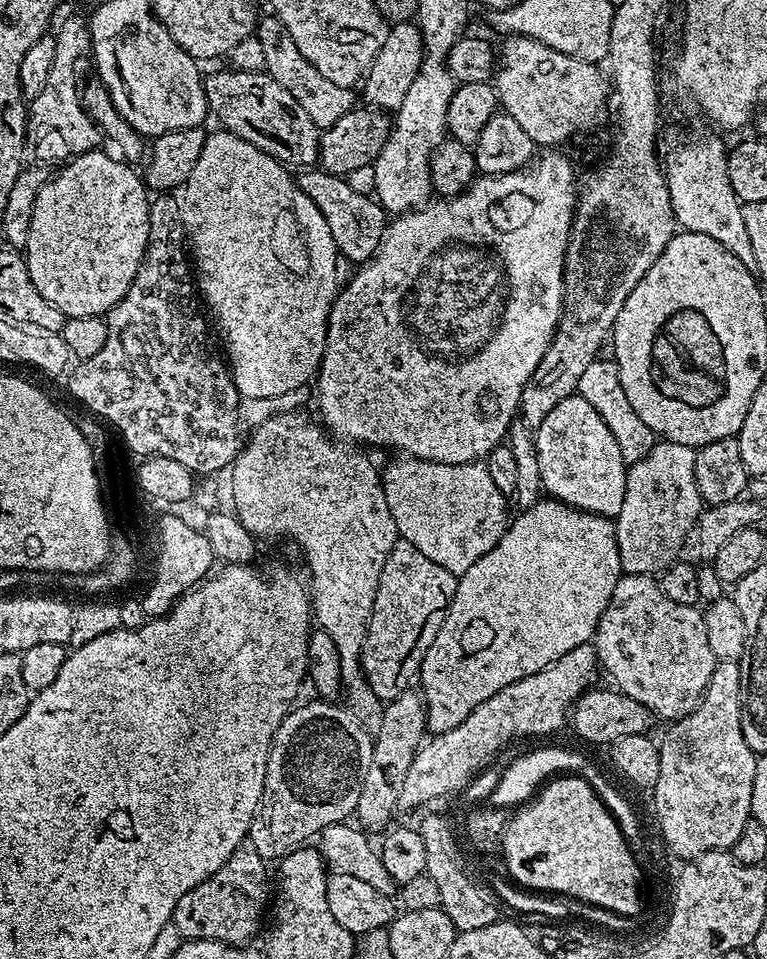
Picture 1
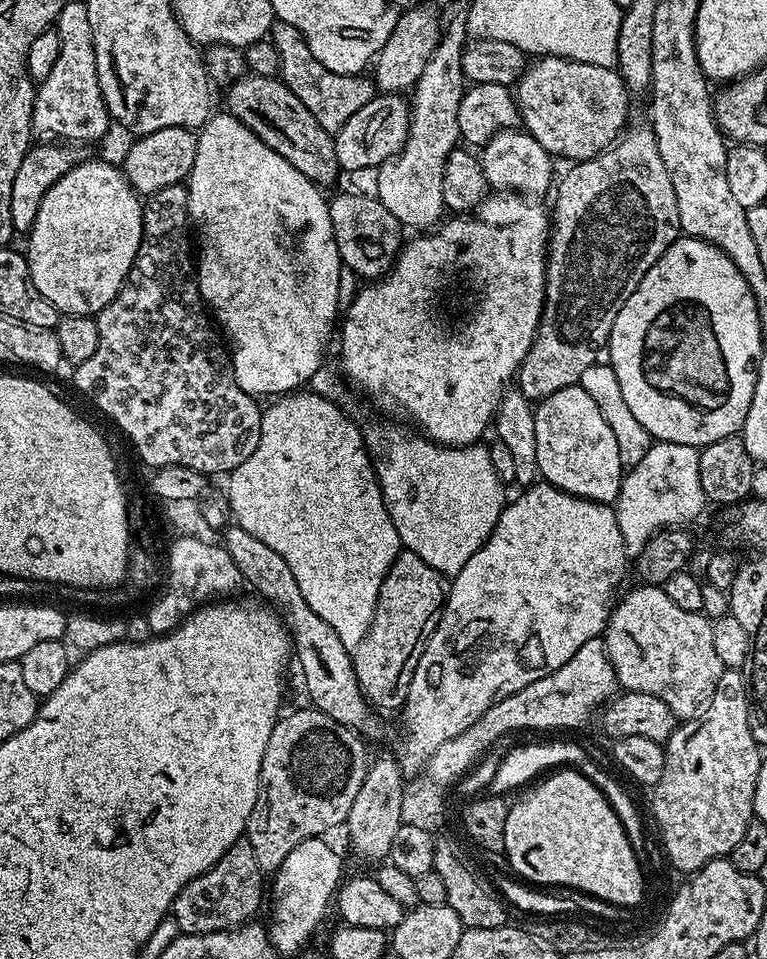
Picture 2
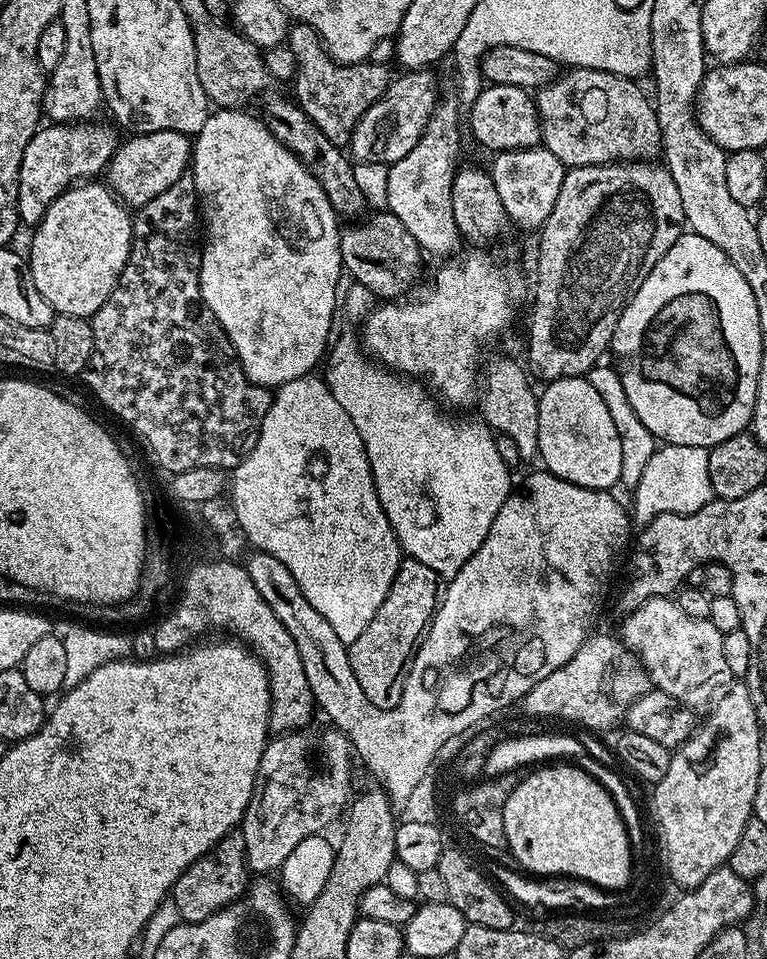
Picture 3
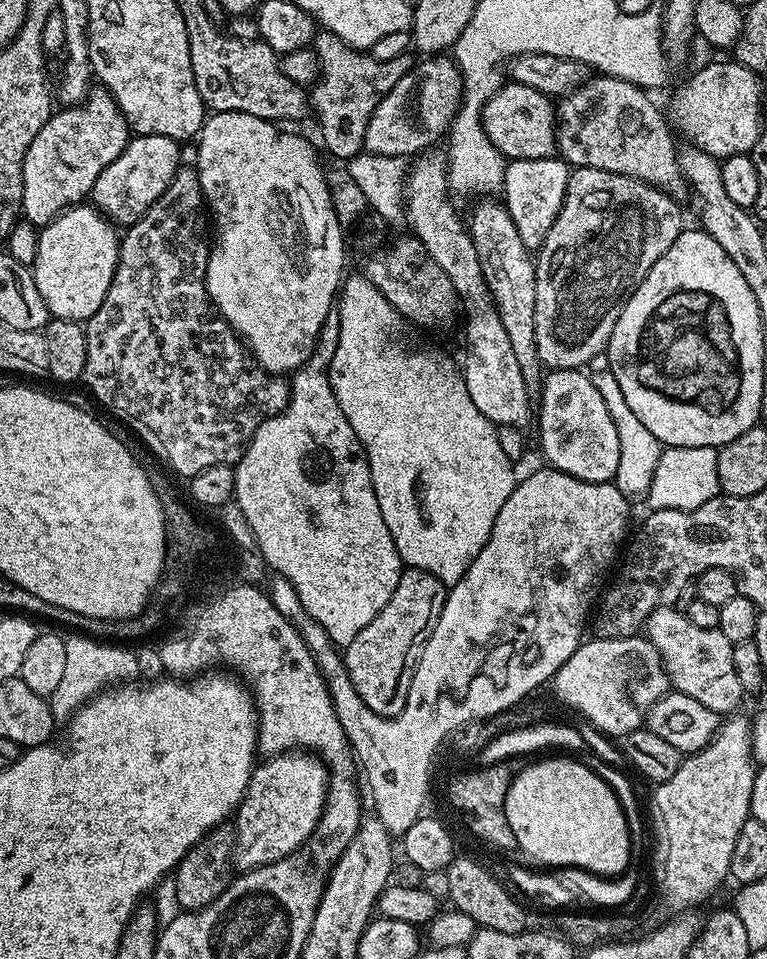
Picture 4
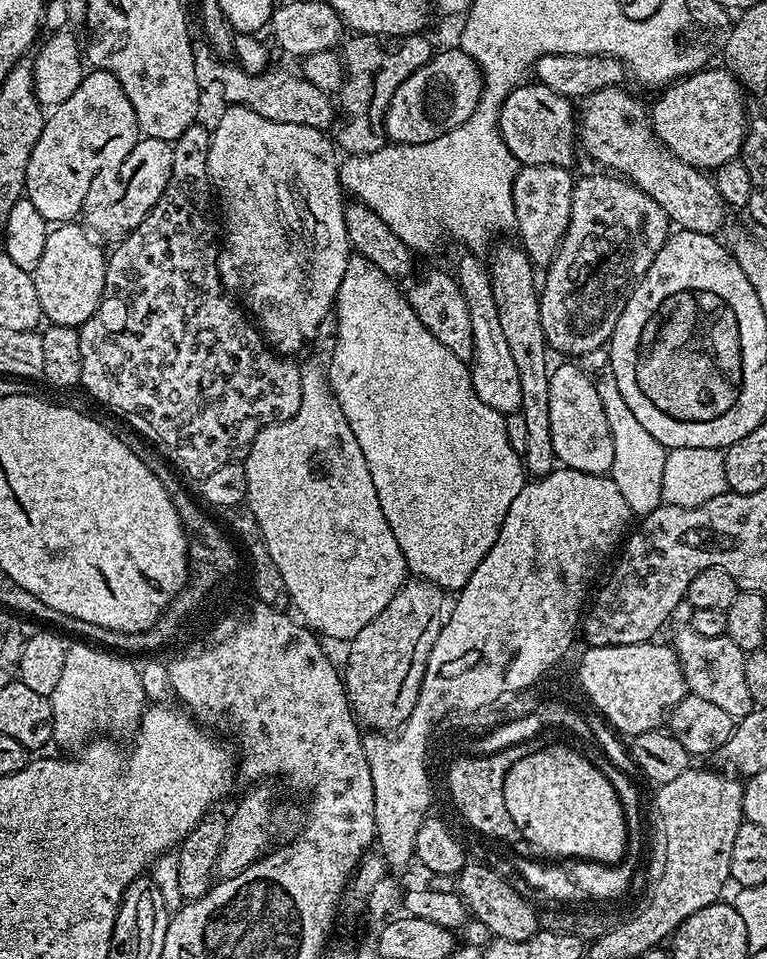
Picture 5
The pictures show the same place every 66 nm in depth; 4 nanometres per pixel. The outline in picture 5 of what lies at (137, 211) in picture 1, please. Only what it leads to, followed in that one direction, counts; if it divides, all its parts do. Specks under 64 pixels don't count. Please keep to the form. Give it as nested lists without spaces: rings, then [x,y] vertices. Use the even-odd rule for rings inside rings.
[[[65,222],[49,231],[46,246],[42,249],[42,258],[38,258],[38,266],[30,272],[34,290],[38,290],[43,319],[48,324],[79,329],[98,310],[104,293],[106,252],[95,242],[76,222]]]

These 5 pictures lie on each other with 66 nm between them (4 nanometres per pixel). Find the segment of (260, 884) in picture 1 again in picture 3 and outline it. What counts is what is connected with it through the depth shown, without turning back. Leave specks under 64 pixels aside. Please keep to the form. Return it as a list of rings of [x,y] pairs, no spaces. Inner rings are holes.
[[[233,830],[227,832],[206,855],[195,860],[195,862],[180,875],[178,882],[172,884],[170,898],[174,902],[174,906],[178,906],[178,914],[183,923],[197,924],[198,922],[206,922],[208,918],[214,914],[218,914],[220,910],[226,906],[230,906],[235,900],[239,900],[240,897],[247,892],[249,883],[250,873],[248,871],[248,859],[246,858],[244,833],[240,830]]]

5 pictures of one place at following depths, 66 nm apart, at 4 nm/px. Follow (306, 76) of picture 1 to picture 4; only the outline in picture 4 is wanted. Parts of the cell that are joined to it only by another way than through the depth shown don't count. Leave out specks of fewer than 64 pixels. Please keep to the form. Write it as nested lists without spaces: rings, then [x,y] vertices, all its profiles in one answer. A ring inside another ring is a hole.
[[[320,30],[314,36],[314,51],[319,60],[322,78],[316,80],[310,92],[310,108],[316,112],[316,120],[320,123],[320,136],[324,139],[324,148],[332,156],[337,156],[337,161],[347,162],[353,156],[361,155],[366,138],[366,126],[372,117],[372,111],[376,108],[376,101],[384,93],[389,92],[398,82],[402,68],[398,65],[383,64],[375,60],[372,54],[364,50],[350,50],[348,45],[336,37],[333,32]]]

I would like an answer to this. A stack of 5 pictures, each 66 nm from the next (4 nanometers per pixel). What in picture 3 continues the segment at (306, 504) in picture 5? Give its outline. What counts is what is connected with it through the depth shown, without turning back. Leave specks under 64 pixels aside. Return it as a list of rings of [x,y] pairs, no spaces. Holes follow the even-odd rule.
[[[309,374],[302,378],[294,378],[294,382],[286,382],[275,389],[272,397],[270,410],[266,410],[266,418],[262,418],[260,423],[260,433],[258,442],[254,450],[240,463],[240,465],[230,472],[230,499],[237,512],[237,522],[247,543],[257,552],[274,554],[278,562],[283,562],[286,570],[294,574],[294,579],[298,581],[298,586],[302,594],[306,594],[306,602],[330,622],[330,627],[342,638],[344,644],[352,644],[362,635],[362,630],[370,626],[370,618],[378,614],[378,606],[386,602],[386,594],[390,594],[390,586],[396,581],[398,566],[402,559],[402,549],[390,522],[386,518],[386,510],[382,510],[382,502],[378,502],[378,490],[374,486],[374,478],[370,470],[370,462],[366,458],[366,450],[358,430],[354,430],[354,422],[350,422],[350,414],[342,410],[342,405],[334,394],[330,394],[328,383],[324,381],[323,375]]]

